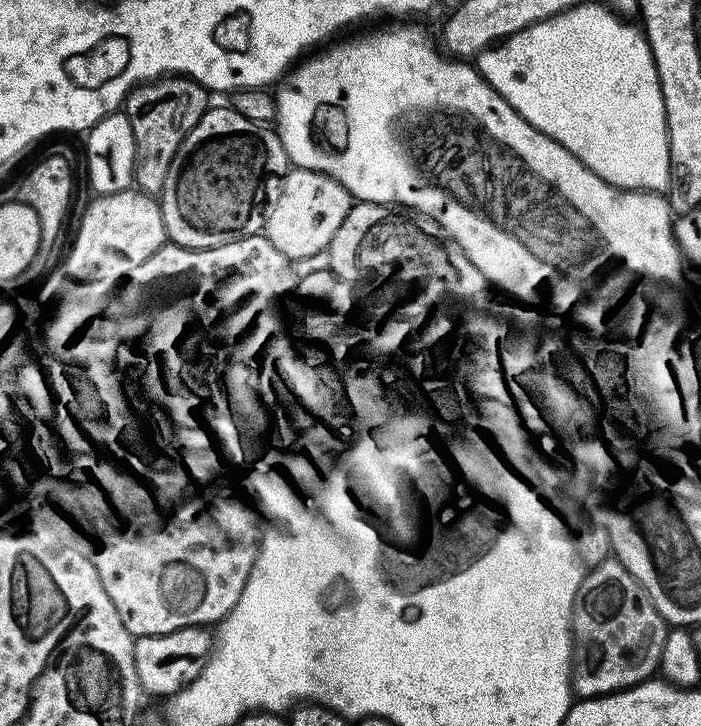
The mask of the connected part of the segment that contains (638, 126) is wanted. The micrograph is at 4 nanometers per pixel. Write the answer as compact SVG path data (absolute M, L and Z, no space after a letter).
M584 2L577 3L575 8L567 8L557 16L551 16L549 20L539 20L537 24L531 24L528 28L509 36L507 40L499 41L495 46L484 49L475 57L474 64L485 82L506 101L513 110L528 124L545 132L551 140L556 140L566 150L570 150L578 159L586 165L594 174L598 174L607 184L613 188L625 190L639 190L641 192L663 193L664 187L669 187L672 163L668 152L668 123L664 113L664 99L656 73L656 63L652 57L652 51L648 45L648 38L639 27L631 28L631 23L622 22L621 17L610 14L607 7L591 8Z

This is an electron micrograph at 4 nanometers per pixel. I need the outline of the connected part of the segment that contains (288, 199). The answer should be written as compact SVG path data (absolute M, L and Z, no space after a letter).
M293 167L291 171L283 177L284 185L280 188L280 193L276 196L276 201L271 201L266 212L266 219L262 229L263 235L274 245L283 256L287 256L293 262L304 260L307 256L316 256L325 251L328 243L338 234L338 226L346 218L346 214L352 209L354 198L346 191L334 178L330 178L325 172L315 172L309 168Z

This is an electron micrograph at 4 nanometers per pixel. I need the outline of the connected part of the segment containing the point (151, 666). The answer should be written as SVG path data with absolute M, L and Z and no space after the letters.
M204 626L174 630L170 634L135 637L132 641L134 670L138 674L141 689L147 695L149 692L152 696L164 696L163 698L175 696L191 680L198 678L209 658L213 643L213 633Z

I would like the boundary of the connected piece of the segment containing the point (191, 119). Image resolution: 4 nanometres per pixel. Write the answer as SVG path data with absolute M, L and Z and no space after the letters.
M165 74L159 80L136 85L122 105L134 134L134 184L146 196L155 197L166 182L166 170L174 162L178 146L210 107L209 89L187 76Z

